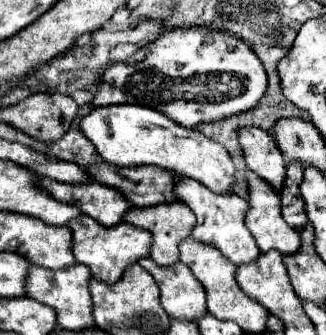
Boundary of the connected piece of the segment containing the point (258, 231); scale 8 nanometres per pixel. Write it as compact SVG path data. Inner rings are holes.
M246 171L246 179L248 179L248 213L246 213L246 227L252 233L252 237L256 239L258 247L262 251L270 251L270 249L278 249L282 255L286 253L296 253L300 247L300 233L296 229L292 229L280 213L280 197L278 193L258 175L254 175L252 171Z

